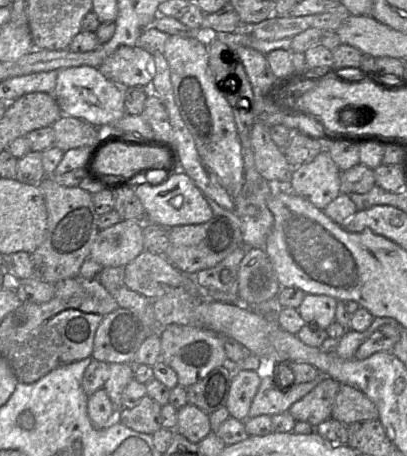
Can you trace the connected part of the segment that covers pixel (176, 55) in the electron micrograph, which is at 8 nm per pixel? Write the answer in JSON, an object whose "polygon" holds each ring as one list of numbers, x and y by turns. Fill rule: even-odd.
{"polygon":[[169,35,163,46,162,52,169,66,176,106,182,120,194,139,196,149,202,162,208,170,217,177,221,186,233,198,237,197,240,194,244,183,242,146,239,140,232,108,224,93,217,85,216,78,209,67,206,39]]}

